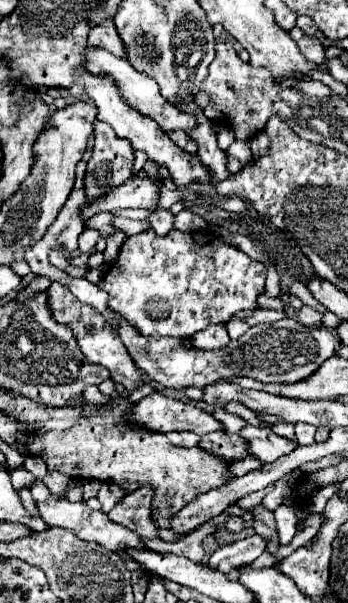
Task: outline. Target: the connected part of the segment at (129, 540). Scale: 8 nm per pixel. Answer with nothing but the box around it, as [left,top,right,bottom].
[37,495,145,571]

